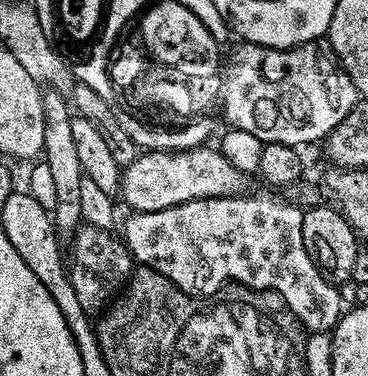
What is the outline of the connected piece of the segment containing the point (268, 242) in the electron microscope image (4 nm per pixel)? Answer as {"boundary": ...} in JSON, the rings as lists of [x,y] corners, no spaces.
{"boundary":[[[237,194],[235,196],[210,196],[208,198],[202,198],[201,200],[191,200],[190,202],[182,202],[178,206],[170,206],[166,210],[154,210],[153,212],[132,212],[131,215],[129,215],[129,220],[125,222],[124,224],[124,232],[122,231],[122,239],[125,244],[128,246],[129,252],[132,254],[133,261],[137,265],[144,265],[146,267],[152,267],[154,270],[158,272],[158,274],[164,275],[166,278],[170,280],[170,282],[173,283],[174,286],[182,289],[184,292],[188,293],[189,296],[195,297],[195,298],[202,298],[202,296],[208,296],[211,294],[211,292],[214,292],[213,294],[219,293],[221,289],[220,287],[223,286],[224,283],[227,282],[227,280],[237,280],[238,283],[242,284],[241,286],[247,286],[249,289],[266,289],[269,288],[270,290],[277,291],[278,294],[282,294],[282,297],[285,299],[286,306],[288,310],[296,317],[297,320],[300,320],[301,323],[304,325],[305,329],[309,333],[314,332],[328,332],[329,330],[335,328],[337,322],[340,320],[342,315],[342,307],[340,308],[340,292],[341,289],[337,287],[335,284],[331,284],[330,281],[328,281],[324,275],[318,270],[318,266],[314,263],[314,261],[310,258],[310,254],[306,250],[306,246],[302,242],[302,218],[304,217],[304,212],[301,211],[301,209],[296,209],[294,205],[291,204],[288,200],[283,200],[283,195],[280,194],[274,194],[278,196],[248,196],[249,194]]]}

